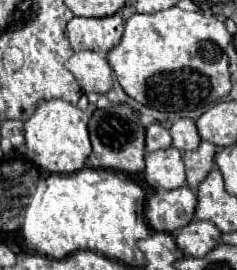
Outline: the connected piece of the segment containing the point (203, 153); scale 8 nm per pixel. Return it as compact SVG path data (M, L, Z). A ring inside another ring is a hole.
M202 141L196 151L182 153L182 161L186 165L186 181L190 189L196 189L198 183L208 175L208 171L214 167L214 153L218 147L214 143Z

